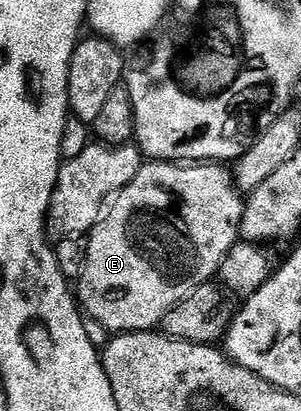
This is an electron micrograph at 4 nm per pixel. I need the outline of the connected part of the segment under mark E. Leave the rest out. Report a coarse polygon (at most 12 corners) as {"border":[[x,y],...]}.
{"border":[[149,162],[87,236],[80,307],[156,329],[220,273],[245,200]]}

